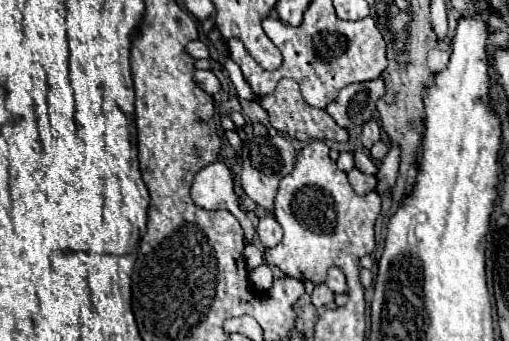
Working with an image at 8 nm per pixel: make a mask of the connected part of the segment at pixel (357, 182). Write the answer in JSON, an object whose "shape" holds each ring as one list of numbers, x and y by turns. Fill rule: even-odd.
{"shape":[[352,169,352,171,348,173,348,179,350,179,350,183,352,183,352,187,354,187,354,191,356,191,358,195,366,195,366,193,374,191,376,177,370,177,370,175,360,173,358,169]]}

